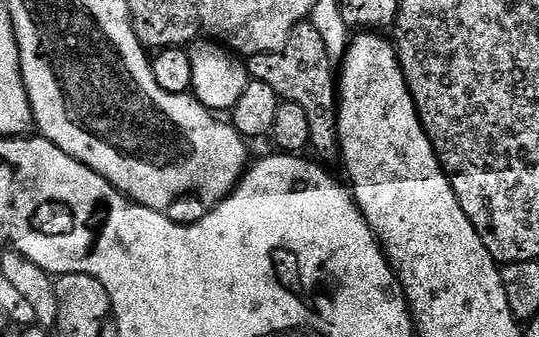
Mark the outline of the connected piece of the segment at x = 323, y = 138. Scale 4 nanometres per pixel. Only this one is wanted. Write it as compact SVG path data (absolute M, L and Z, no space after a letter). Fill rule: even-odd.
M297 25L292 35L288 35L288 43L280 53L261 53L251 57L246 61L246 70L253 80L268 83L279 99L296 103L303 109L308 115L308 127L312 131L310 149L318 152L317 156L323 162L339 160L336 69L328 55L328 47L324 47L320 31L316 31L314 25Z

